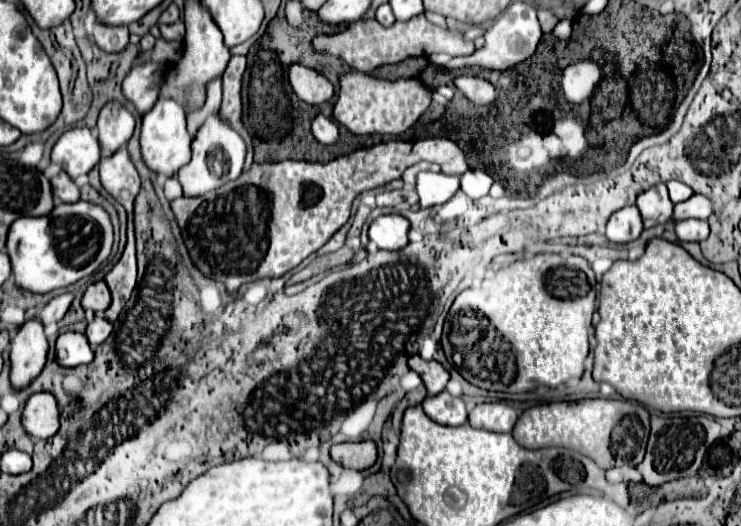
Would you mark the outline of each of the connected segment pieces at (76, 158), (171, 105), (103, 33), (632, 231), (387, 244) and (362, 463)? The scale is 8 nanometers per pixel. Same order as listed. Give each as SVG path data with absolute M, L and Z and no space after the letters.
M73 127L65 131L51 151L51 161L61 163L73 179L89 173L99 163L99 159L101 145L89 127Z
M159 99L151 111L143 115L143 127L141 127L141 153L151 171L157 171L161 175L175 175L185 163L191 159L191 143L193 137L187 131L185 123L185 109L183 103L177 99Z
M95 23L93 39L101 51L121 53L129 45L129 29L127 27L101 27L101 23Z
M635 205L615 211L607 221L607 239L611 243L629 243L635 241L643 231L641 213Z
M379 215L369 225L369 239L379 247L387 251L397 251L407 245L407 231L409 221L403 215Z
M373 441L339 443L331 447L331 457L349 469L369 469L377 461L377 445Z

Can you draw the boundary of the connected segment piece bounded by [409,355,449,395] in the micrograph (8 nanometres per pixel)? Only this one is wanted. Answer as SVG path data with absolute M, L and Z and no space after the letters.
M413 355L413 357L409 359L409 367L411 367L415 373L421 375L421 379L423 379L429 395L439 395L439 393L445 389L447 381L449 381L449 373L447 373L445 367L443 367L441 363L437 363L437 361L425 361L425 359L421 359L419 355Z

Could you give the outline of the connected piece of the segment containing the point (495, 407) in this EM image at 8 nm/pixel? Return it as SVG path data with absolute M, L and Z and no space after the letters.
M481 403L469 413L469 423L495 433L511 433L519 419L519 411L507 403Z

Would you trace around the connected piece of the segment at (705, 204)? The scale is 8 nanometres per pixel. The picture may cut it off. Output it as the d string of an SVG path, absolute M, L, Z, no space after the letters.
M695 193L685 203L677 203L675 205L673 221L681 221L681 219L709 219L711 215L713 215L711 199L705 197L705 195Z

